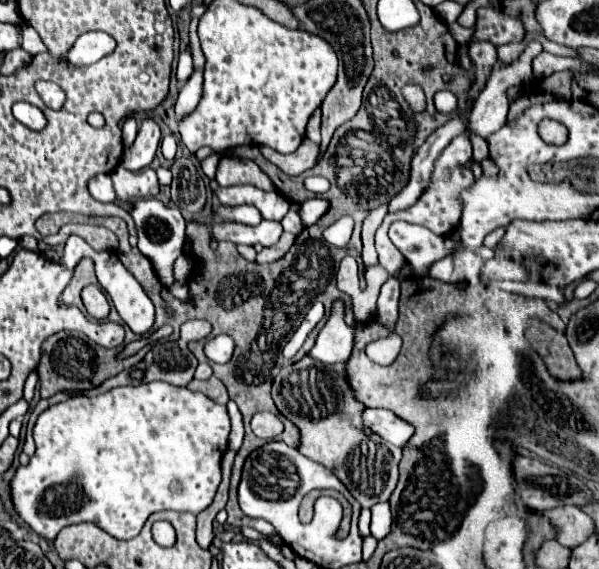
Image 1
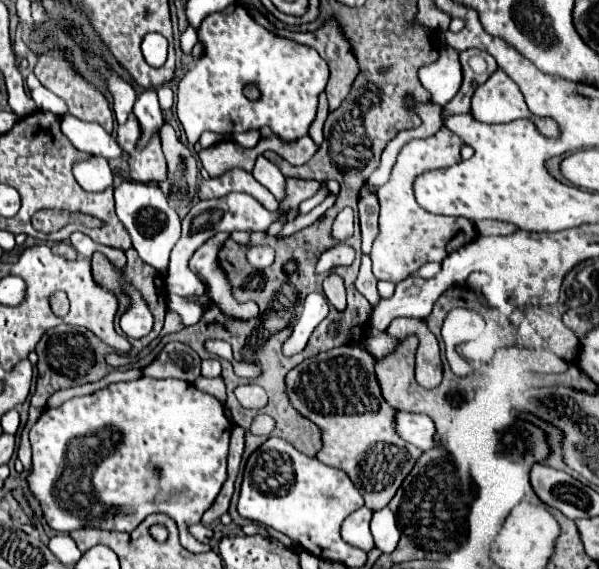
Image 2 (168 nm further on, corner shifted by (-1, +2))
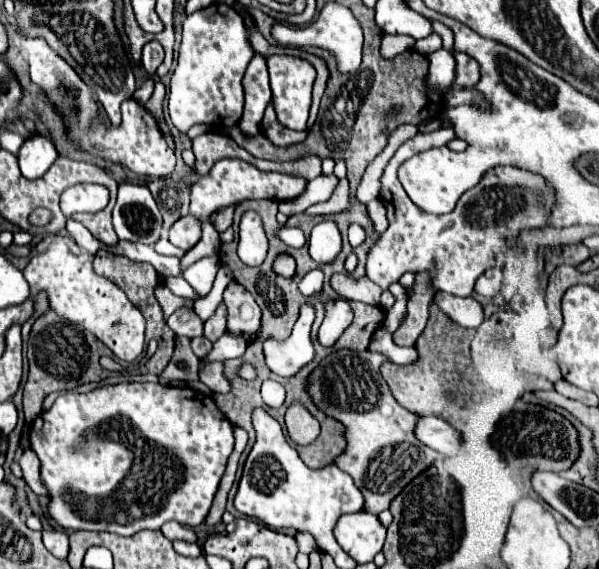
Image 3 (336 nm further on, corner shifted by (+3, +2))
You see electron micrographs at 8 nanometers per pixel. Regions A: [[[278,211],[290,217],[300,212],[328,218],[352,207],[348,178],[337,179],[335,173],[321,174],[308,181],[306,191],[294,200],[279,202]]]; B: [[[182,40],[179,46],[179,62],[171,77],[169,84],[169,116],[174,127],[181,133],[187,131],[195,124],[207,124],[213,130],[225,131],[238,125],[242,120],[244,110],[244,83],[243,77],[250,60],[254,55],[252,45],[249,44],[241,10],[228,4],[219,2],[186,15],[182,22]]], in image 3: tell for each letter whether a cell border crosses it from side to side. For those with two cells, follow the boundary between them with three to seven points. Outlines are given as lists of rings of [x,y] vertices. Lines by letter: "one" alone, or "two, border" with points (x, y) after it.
A: two, border (339, 179), (330, 196), (323, 201), (312, 204), (306, 211)
B: one

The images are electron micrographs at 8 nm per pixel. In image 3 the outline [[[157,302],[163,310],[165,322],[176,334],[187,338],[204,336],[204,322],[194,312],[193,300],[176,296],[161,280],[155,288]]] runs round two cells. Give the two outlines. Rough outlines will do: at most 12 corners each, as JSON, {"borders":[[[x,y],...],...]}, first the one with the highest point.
{"borders":[[[161,280],[155,288],[157,302],[166,320],[194,301],[176,296]],[[182,306],[166,324],[178,337],[204,336],[193,307]]]}

